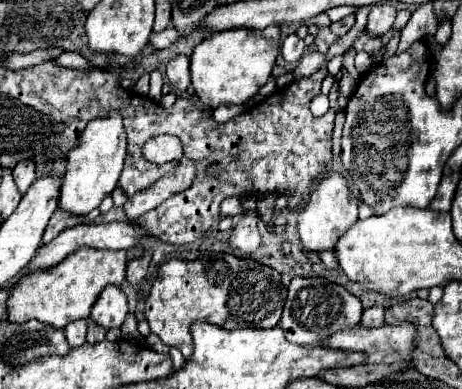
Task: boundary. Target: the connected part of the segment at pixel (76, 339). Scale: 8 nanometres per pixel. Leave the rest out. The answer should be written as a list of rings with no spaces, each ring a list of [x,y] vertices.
[[[74,320],[70,322],[66,328],[66,340],[70,344],[70,348],[76,348],[76,346],[82,346],[86,342],[86,320]]]

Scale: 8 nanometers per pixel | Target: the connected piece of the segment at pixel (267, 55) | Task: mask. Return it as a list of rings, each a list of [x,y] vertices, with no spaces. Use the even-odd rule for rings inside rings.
[[[268,26],[264,30],[252,28],[232,28],[214,32],[202,40],[190,56],[190,74],[196,96],[208,108],[218,108],[222,104],[244,104],[250,100],[268,80],[276,56],[280,50],[280,28]]]

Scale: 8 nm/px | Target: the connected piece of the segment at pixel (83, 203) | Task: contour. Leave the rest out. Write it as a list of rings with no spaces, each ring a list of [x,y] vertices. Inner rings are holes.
[[[112,112],[106,118],[90,120],[82,134],[82,142],[68,154],[66,174],[60,186],[58,210],[70,212],[72,216],[86,216],[88,212],[98,208],[100,202],[106,196],[110,196],[112,190],[116,188],[124,158],[126,158],[126,132],[122,126],[122,116],[118,112]]]

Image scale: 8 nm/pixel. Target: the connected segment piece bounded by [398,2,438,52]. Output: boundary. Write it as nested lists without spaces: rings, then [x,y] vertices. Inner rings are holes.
[[[422,4],[410,18],[410,22],[402,28],[402,38],[398,44],[398,52],[404,52],[408,46],[412,46],[416,40],[432,38],[438,26],[438,18],[434,16],[432,4]]]

